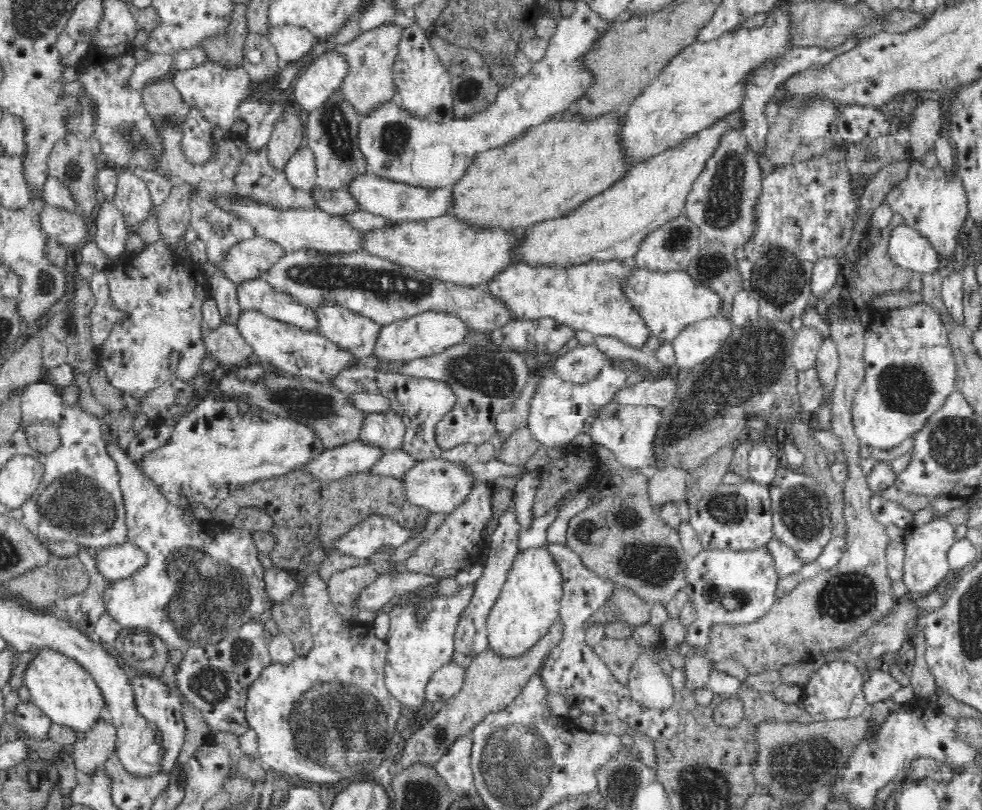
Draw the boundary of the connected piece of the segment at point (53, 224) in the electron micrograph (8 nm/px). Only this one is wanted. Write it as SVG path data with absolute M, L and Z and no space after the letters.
M45 205L40 214L40 229L63 246L71 249L87 236L86 219Z

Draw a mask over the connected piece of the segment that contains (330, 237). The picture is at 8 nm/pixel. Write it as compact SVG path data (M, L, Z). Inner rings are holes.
M218 201L218 204L248 219L260 236L278 242L287 252L312 250L326 254L367 253L367 238L360 230L357 230L348 219L329 214L322 209L318 211L297 209L278 213L266 207L260 207L256 203L232 205L228 201L222 203Z

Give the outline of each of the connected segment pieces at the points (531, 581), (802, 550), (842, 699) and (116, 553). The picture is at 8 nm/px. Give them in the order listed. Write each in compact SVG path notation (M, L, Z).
M549 544L520 548L488 613L489 647L505 656L520 656L544 636L559 615L563 578Z
M778 468L774 484L769 490L773 530L770 536L782 541L794 553L801 566L812 566L820 559L828 541L834 537L828 511L828 501L814 476L795 470Z
M837 660L824 664L816 674L810 678L801 701L814 720L834 720L856 717L868 713L869 705L864 701L862 682L865 678L860 666Z
M130 542L94 552L100 573L114 584L130 578L148 562L148 554Z

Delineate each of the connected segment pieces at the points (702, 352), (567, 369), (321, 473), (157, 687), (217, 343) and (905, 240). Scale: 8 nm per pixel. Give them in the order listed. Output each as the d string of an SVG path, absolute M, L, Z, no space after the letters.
M726 314L684 328L672 342L676 370L692 370L698 364L706 363L716 354L720 354L733 330L734 326Z
M595 342L578 343L566 354L554 356L556 371L566 381L592 380L610 361Z
M358 438L346 444L346 446L340 446L333 450L325 450L314 463L308 464L308 466L301 470L312 471L314 475L324 480L337 479L339 476L348 474L354 475L355 472L359 472L360 474L371 474L371 471L386 457L387 452L388 450L384 448L366 444Z
M139 673L133 674L133 690L136 692L139 710L141 714L153 721L155 726L162 732L162 744L166 747L166 760L164 760L163 770L173 769L174 762L182 746L184 746L184 736L186 736L186 722L182 716L182 697L175 691L175 688L169 688L155 676Z
M223 324L216 332L208 332L203 328L202 335L206 339L206 350L218 355L221 364L247 365L255 359L254 347L246 341L237 325Z
M902 223L890 231L888 255L896 266L921 275L940 269L932 244L908 224Z

